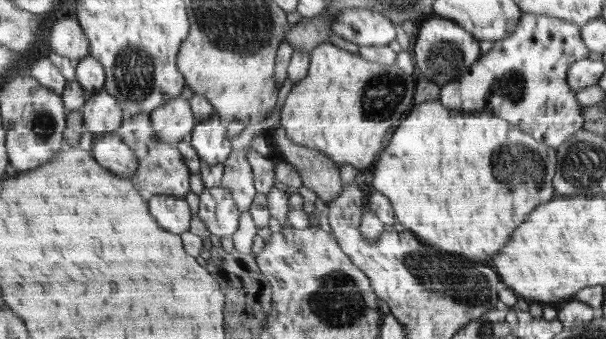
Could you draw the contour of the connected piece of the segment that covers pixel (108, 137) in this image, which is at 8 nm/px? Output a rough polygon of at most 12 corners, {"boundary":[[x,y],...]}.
{"boundary":[[117,132],[94,134],[92,157],[115,175],[138,175],[136,153]]}

